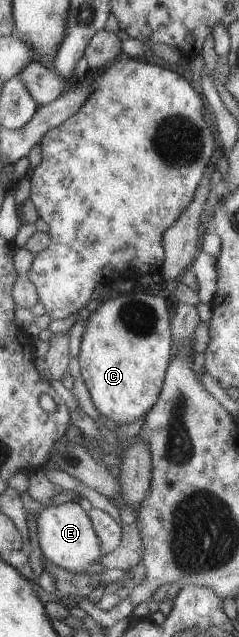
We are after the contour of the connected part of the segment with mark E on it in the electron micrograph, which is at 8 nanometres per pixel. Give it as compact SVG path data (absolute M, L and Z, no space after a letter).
M76 502L39 508L37 516L36 536L43 559L72 574L86 574L88 566L103 556L90 519Z

